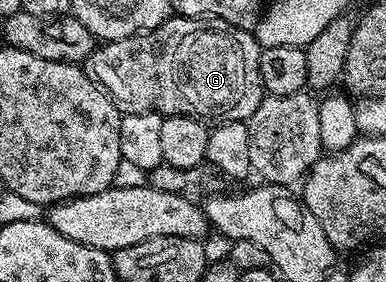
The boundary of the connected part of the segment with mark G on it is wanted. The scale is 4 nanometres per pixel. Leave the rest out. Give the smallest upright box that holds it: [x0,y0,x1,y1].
[82,16,266,124]

